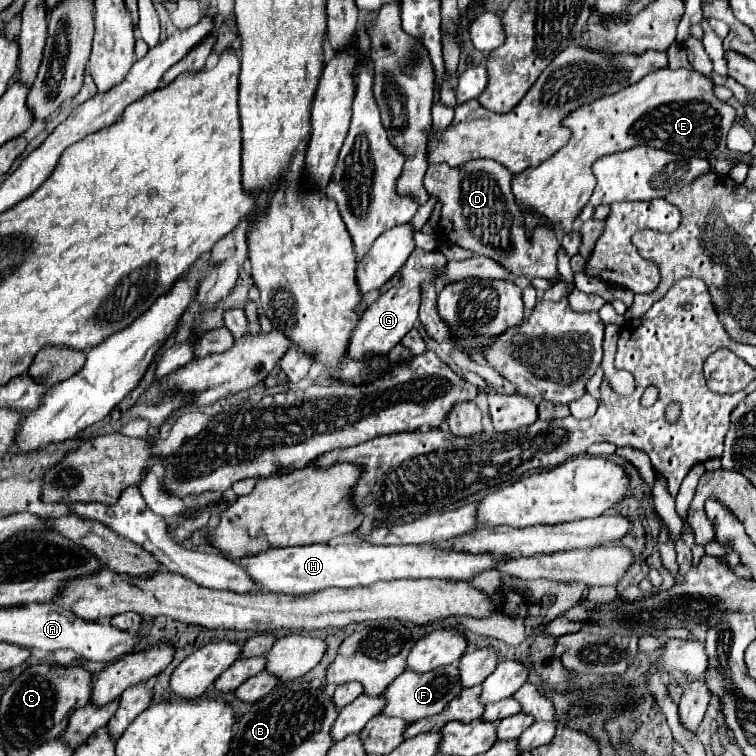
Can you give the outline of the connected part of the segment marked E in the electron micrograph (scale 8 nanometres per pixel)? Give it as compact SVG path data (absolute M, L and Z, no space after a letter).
M658 68L622 92L580 106L564 118L564 126L572 130L568 144L538 168L526 168L512 180L516 200L520 200L524 210L532 212L526 218L526 226L532 230L532 224L546 216L550 224L558 224L560 232L570 232L572 220L588 204L596 186L592 164L598 158L634 146L652 146L706 160L716 158L726 152L726 136L734 122L736 110L716 98L712 78L686 68Z

